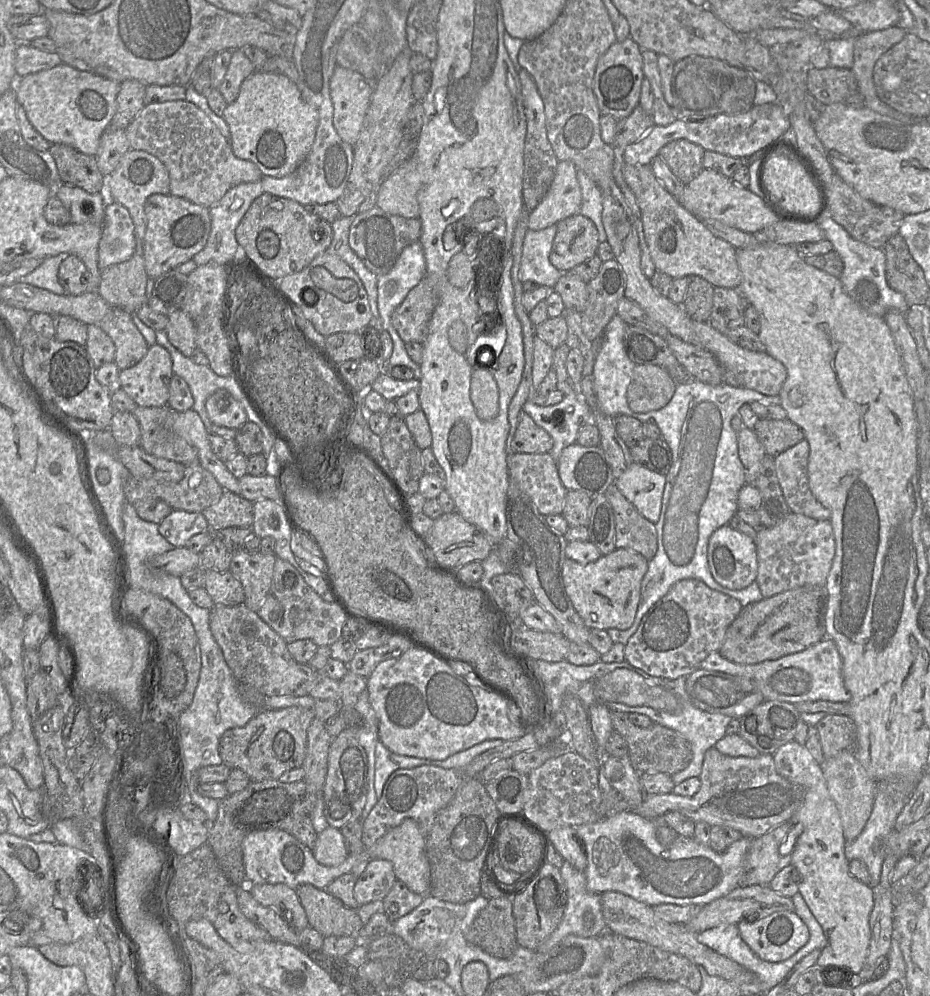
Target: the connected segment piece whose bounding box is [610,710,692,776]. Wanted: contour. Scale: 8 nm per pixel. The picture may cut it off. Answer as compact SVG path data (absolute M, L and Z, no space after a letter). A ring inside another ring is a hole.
M610 710L612 725L627 742L628 756L632 766L641 773L666 773L670 776L684 770L692 760L690 742L678 732L653 723L650 727L641 728L628 718L628 714Z

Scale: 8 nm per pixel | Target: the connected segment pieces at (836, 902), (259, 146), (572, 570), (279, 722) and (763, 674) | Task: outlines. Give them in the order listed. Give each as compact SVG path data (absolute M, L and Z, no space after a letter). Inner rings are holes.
M795 740L781 746L772 755L777 772L805 791L804 799L792 817L794 822L802 826L802 831L791 857L791 865L798 877L798 892L827 938L817 968L828 978L859 975L871 939L869 918L874 907L874 890L850 875L841 818L827 789L822 765L813 758L805 745Z
M255 71L242 82L237 99L227 105L223 118L230 130L229 142L234 155L254 163L263 176L275 178L292 173L305 160L319 124L318 111L303 99L295 83L286 76L263 71Z
M619 548L586 565L566 558L562 575L567 595L589 629L626 630L634 622L641 598L641 583L647 569L648 560L640 553Z
M289 706L281 709L261 709L245 726L226 730L219 740L219 754L225 765L241 769L251 781L275 779L302 766L307 754L307 730L315 718L314 708Z
M829 637L803 651L752 665L734 663L719 652L712 652L702 661L700 668L748 678L756 684L766 701L789 702L793 705L803 701L850 701L842 677L842 659L835 642Z

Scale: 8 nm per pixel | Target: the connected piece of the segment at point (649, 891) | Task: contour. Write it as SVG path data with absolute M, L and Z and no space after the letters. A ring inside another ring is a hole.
M633 811L620 812L603 821L582 824L574 829L577 839L583 843L586 854L587 867L584 873L587 891L598 894L619 892L651 907L660 904L706 905L727 895L740 885L744 861L752 840L749 837L742 837L724 852L719 853L695 838L677 835L675 841L665 847L656 837L656 825L653 820L644 818Z

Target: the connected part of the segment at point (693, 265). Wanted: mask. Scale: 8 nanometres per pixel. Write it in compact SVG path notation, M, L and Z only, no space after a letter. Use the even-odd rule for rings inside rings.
M621 160L621 170L640 208L646 243L656 271L668 274L673 279L701 276L714 287L739 290L741 271L736 257L737 249L715 236L701 219L683 207L655 177L649 164L628 165Z

